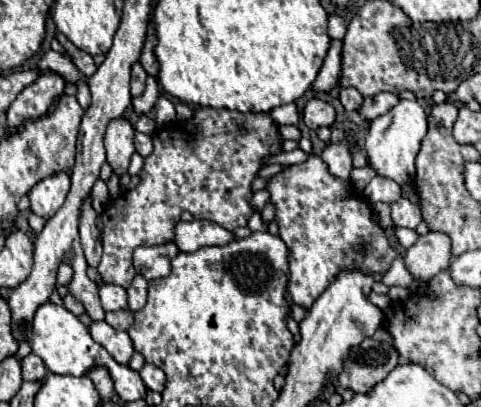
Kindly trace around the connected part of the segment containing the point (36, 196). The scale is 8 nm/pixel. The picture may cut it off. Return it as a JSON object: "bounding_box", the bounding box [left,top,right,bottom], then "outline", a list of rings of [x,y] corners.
{"bounding_box":[29,172,69,220],"outline":[[[65,172],[47,176],[39,184],[35,184],[33,190],[29,192],[31,212],[45,220],[53,218],[53,214],[57,214],[57,210],[63,206],[67,192],[69,192],[69,176]]]}

